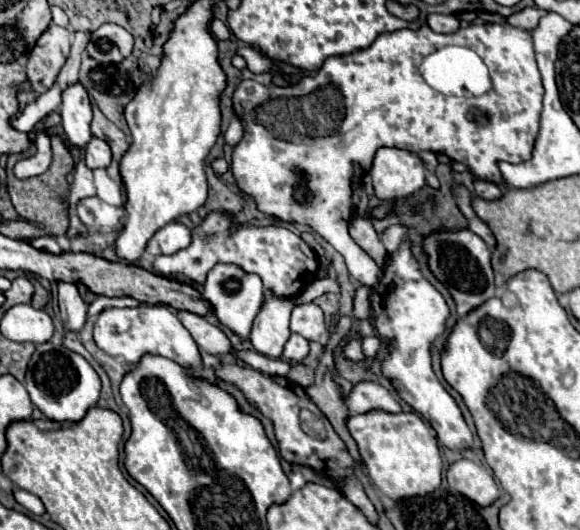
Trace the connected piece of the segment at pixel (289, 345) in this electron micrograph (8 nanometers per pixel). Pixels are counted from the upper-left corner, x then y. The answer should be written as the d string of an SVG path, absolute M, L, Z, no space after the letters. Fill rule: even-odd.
M291 335L289 341L285 343L285 349L283 349L283 357L289 359L289 361L303 361L305 357L309 355L309 341L303 339L301 335Z

